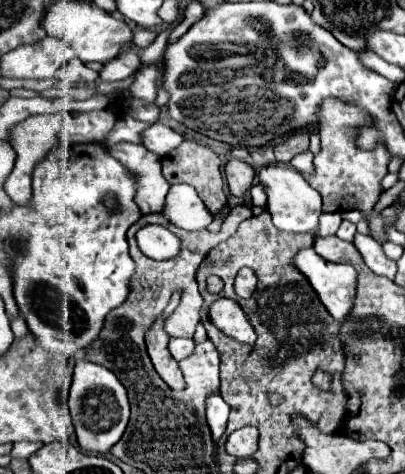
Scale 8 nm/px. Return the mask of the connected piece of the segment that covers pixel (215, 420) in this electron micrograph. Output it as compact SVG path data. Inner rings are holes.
M218 392L208 396L206 418L208 418L208 426L210 426L210 432L212 432L212 440L214 440L214 458L218 456L218 442L220 442L224 430L226 430L228 412L230 412L230 406L222 400L222 396Z

